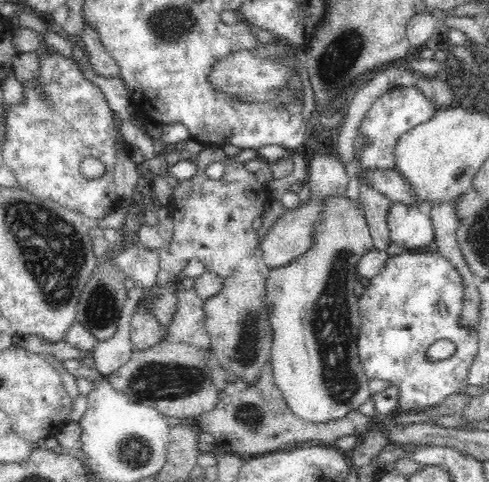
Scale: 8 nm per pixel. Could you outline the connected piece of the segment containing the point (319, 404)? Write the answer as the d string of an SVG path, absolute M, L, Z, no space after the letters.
M332 196L326 200L322 218L314 226L312 248L298 260L292 260L282 268L270 269L266 276L265 296L271 308L270 325L273 329L270 361L273 376L287 405L302 420L327 423L341 419L371 396L369 379L362 369L357 350L362 318L354 284L360 278L356 271L359 260L374 248L361 200Z

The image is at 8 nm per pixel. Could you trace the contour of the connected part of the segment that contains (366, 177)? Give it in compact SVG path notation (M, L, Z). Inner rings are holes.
M359 170L360 184L368 184L393 202L404 203L408 206L418 204L412 185L404 180L402 174L394 170Z

